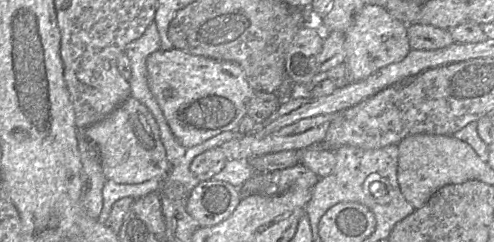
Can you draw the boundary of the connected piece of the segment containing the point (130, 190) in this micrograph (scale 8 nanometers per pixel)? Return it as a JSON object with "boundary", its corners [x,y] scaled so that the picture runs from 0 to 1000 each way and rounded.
{"boundary":[[[304,740],[279,760],[237,760],[229,744],[215,744],[206,806],[209,851],[198,909],[213,921],[231,839],[253,814],[281,822],[302,798],[320,793],[326,777],[326,740]]]}

